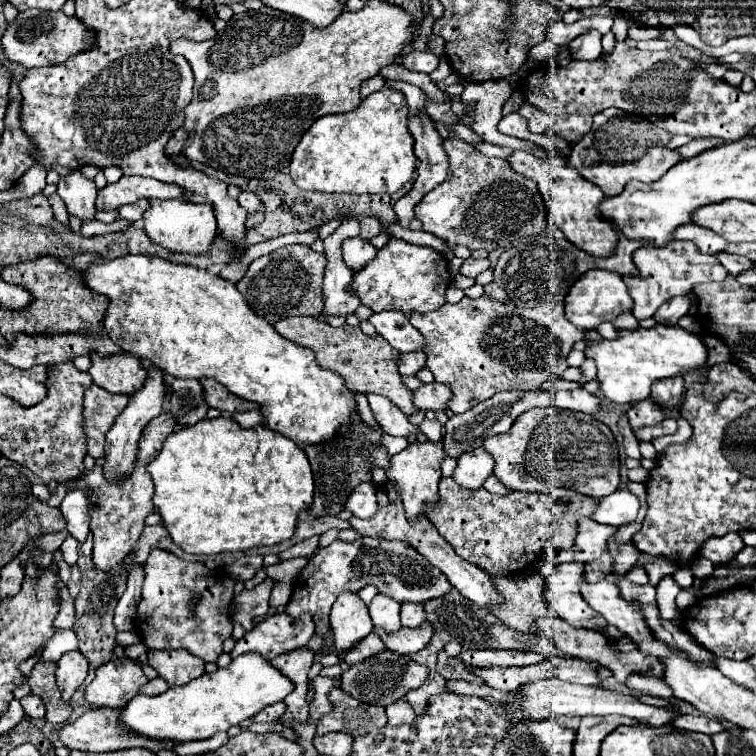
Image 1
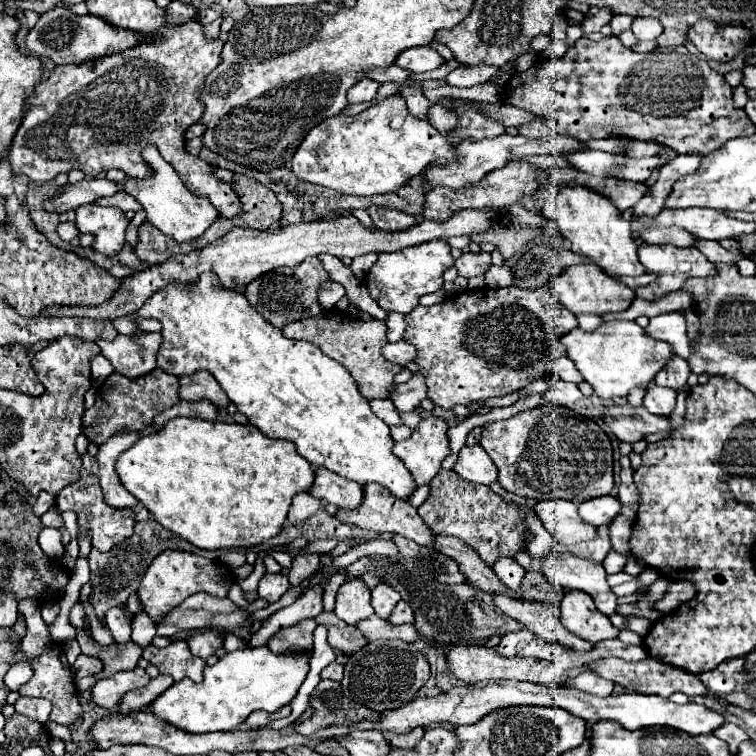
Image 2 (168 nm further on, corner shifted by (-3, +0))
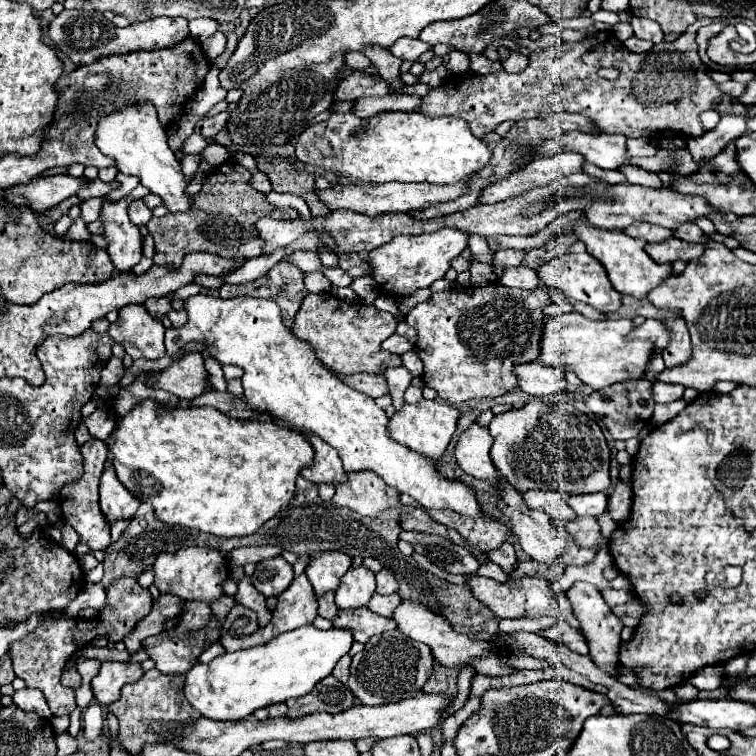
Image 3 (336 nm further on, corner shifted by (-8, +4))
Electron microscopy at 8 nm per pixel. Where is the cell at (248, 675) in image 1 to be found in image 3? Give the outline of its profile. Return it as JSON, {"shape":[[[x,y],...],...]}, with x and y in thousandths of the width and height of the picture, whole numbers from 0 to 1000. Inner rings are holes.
{"shape":[[[402,827],[362,843],[352,853],[296,864],[278,877],[262,877],[243,893],[243,922],[272,951],[296,954],[291,948],[307,948],[307,954],[317,954],[333,946],[336,938],[376,930],[413,914],[423,898],[439,890],[447,872],[463,861],[466,848],[463,835],[442,829],[423,835],[415,827]]]}

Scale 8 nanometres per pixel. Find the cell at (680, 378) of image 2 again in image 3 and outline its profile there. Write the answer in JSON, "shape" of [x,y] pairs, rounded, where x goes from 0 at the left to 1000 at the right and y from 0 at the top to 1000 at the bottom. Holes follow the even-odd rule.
{"shape":[[[892,422],[881,427],[884,433],[889,433],[889,454],[884,454],[884,459],[876,464],[876,472],[878,472],[881,488],[889,488],[889,485],[905,483],[915,472],[915,454],[913,454],[913,440],[907,435],[905,422]]]}

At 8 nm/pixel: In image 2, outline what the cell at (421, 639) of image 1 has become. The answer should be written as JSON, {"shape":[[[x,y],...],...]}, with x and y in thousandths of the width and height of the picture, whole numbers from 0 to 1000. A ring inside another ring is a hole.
{"shape":[[[491,813],[488,819],[480,819],[470,827],[488,848],[496,845],[530,845],[530,848],[552,848],[554,837],[546,827],[517,827],[515,821],[501,819],[499,813]]]}

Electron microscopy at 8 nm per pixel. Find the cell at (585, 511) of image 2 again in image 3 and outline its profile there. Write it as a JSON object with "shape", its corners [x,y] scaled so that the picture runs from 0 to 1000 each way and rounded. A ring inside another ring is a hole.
{"shape":[[[778,652],[778,655],[757,655],[751,657],[751,668],[762,676],[762,681],[799,681],[804,673],[802,652]]]}

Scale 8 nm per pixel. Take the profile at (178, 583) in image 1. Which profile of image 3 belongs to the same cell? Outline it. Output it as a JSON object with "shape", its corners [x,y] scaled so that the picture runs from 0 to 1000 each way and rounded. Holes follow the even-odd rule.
{"shape":[[[246,724],[233,731],[214,731],[206,739],[201,755],[204,755],[204,774],[214,787],[225,784],[238,790],[241,795],[270,795],[272,800],[280,800],[296,787],[294,771],[302,766],[302,742],[286,726]]]}

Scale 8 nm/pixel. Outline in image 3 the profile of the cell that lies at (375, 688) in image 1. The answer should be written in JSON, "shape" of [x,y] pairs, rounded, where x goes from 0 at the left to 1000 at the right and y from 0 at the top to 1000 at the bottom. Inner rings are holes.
{"shape":[[[526,832],[495,840],[484,858],[466,869],[460,911],[479,933],[508,933],[548,922],[571,890],[574,869],[566,853],[537,845]]]}

